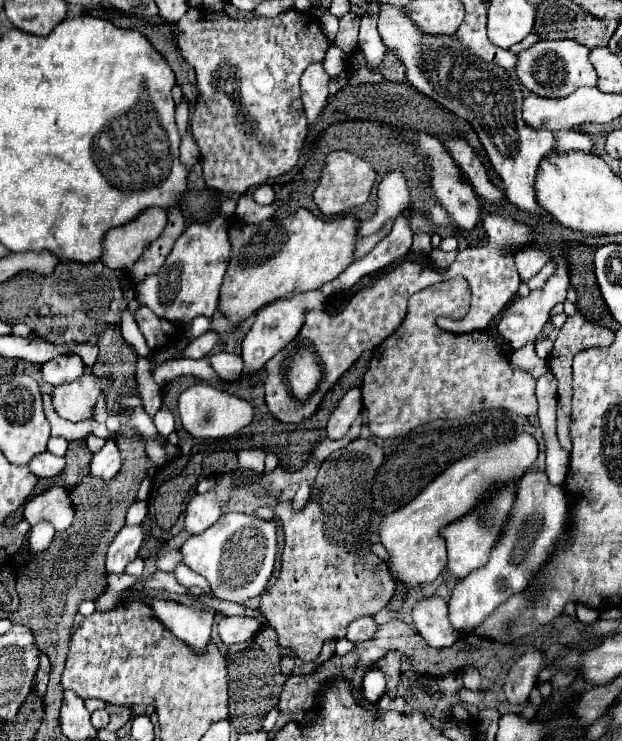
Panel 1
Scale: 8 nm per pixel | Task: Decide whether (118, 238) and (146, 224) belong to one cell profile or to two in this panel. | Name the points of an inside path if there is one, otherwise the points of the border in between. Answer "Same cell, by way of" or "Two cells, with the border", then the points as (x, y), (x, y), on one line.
Same cell, by way of (135, 238)

